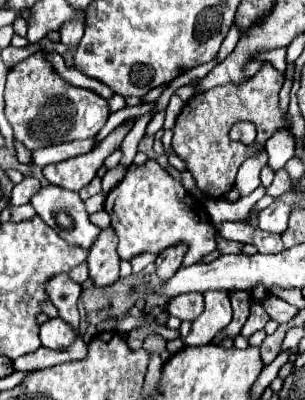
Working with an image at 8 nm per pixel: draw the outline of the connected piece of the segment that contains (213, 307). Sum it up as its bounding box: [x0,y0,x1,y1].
[184,291,232,345]

